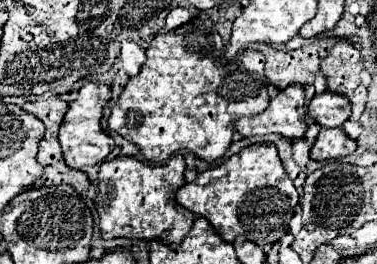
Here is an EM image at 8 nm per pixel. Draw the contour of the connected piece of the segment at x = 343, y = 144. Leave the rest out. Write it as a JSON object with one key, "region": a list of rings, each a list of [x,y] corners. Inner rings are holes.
{"region":[[[321,129],[315,145],[311,147],[311,159],[325,161],[325,159],[337,159],[355,153],[357,141],[349,139],[345,131],[339,129]]]}

